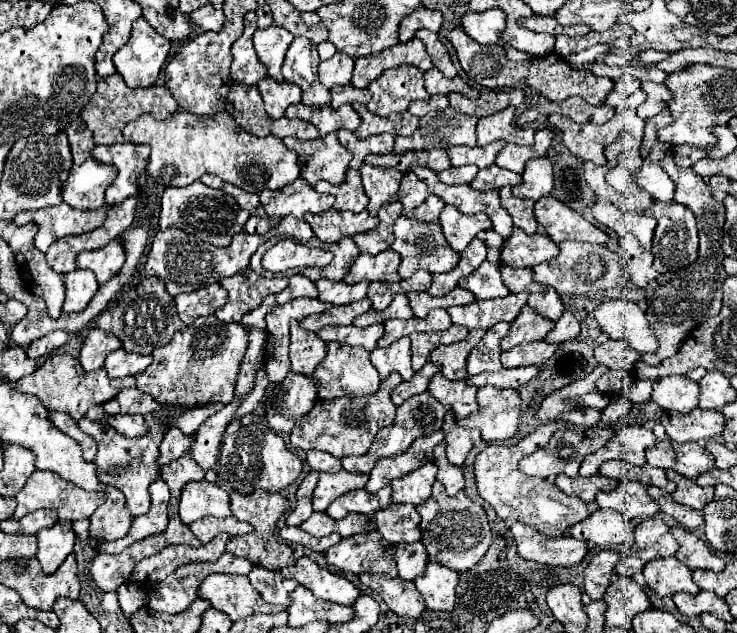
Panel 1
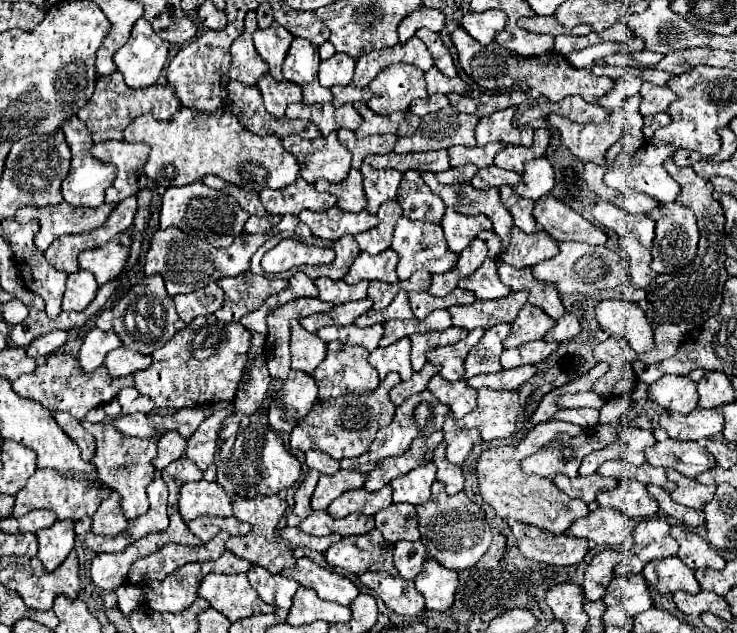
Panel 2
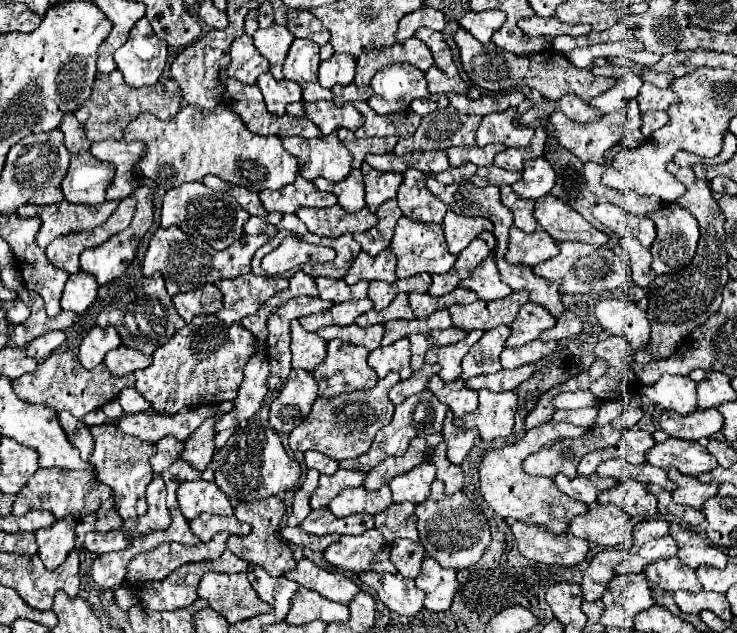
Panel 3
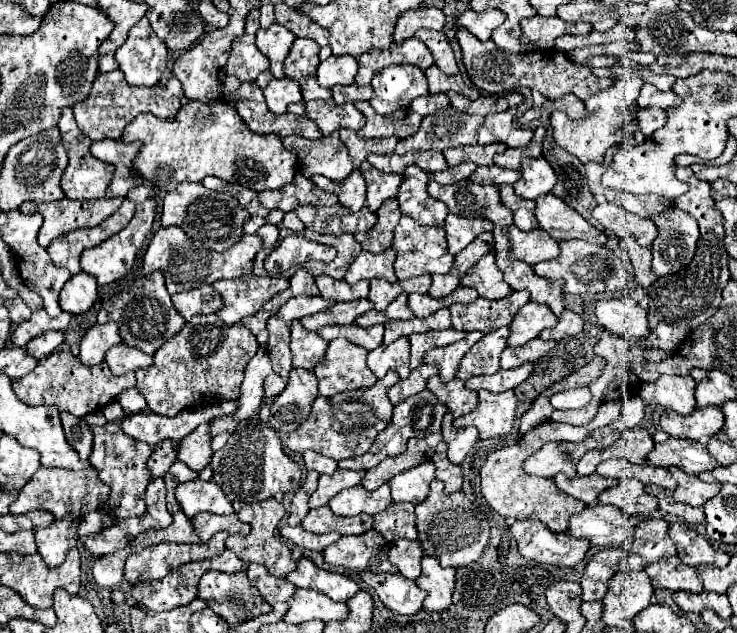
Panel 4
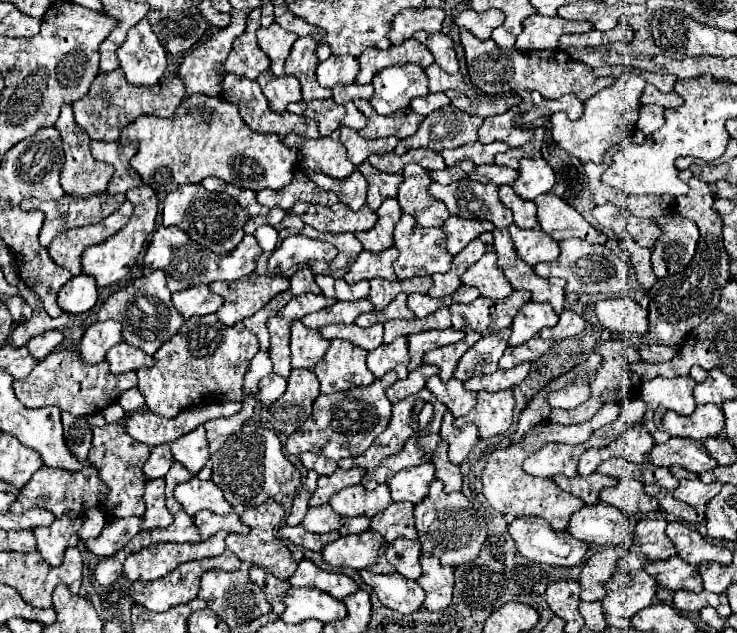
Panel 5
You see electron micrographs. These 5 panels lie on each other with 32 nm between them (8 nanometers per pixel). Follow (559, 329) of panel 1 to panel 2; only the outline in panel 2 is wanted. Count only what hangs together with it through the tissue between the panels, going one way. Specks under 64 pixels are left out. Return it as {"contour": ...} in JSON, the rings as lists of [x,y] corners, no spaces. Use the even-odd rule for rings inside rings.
{"contour":[[[566,312],[562,318],[556,320],[556,326],[552,330],[548,330],[544,334],[546,342],[562,342],[568,338],[574,338],[576,334],[580,334],[580,322],[572,312]]]}

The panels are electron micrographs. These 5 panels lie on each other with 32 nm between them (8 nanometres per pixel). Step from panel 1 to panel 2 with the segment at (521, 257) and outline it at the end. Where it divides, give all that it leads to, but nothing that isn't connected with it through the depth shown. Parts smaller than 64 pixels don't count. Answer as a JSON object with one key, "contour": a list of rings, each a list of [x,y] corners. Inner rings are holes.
{"contour":[[[512,226],[510,244],[502,260],[516,268],[524,268],[524,266],[530,268],[530,266],[536,266],[538,262],[554,258],[556,254],[558,254],[558,242],[552,240],[544,230],[526,234],[520,228]]]}

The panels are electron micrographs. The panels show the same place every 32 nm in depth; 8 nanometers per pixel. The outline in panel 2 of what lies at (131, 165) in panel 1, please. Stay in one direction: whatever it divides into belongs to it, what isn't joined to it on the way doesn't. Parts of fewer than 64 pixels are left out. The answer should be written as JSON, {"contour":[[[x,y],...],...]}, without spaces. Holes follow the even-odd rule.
{"contour":[[[100,142],[92,146],[92,156],[102,160],[102,162],[110,162],[118,168],[116,172],[116,180],[112,182],[112,186],[106,190],[106,202],[122,202],[128,196],[134,196],[138,190],[142,190],[146,186],[146,176],[142,172],[142,166],[148,158],[148,144],[140,144],[140,142]]]}

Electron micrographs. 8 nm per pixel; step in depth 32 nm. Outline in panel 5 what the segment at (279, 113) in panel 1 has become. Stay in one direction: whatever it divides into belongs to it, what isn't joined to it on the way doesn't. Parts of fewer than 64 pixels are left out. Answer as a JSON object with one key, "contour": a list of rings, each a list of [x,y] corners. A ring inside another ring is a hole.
{"contour":[[[270,70],[258,76],[258,84],[274,112],[284,112],[290,102],[300,102],[300,82],[290,76],[274,76]]]}

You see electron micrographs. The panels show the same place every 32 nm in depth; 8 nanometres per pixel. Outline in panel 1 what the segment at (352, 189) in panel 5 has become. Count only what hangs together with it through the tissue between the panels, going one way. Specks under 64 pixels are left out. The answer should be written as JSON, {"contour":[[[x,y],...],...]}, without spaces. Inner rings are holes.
{"contour":[[[350,170],[346,180],[338,186],[328,184],[320,180],[316,186],[316,192],[328,192],[338,198],[338,210],[350,210],[350,212],[362,212],[368,204],[368,196],[362,188],[362,178],[358,170]]]}

